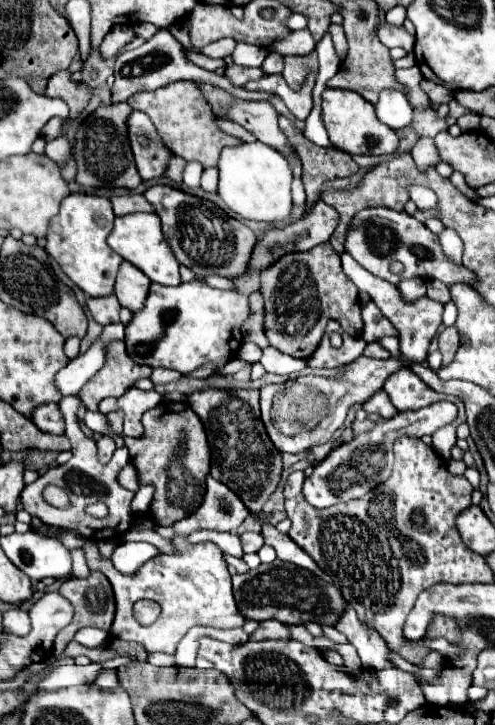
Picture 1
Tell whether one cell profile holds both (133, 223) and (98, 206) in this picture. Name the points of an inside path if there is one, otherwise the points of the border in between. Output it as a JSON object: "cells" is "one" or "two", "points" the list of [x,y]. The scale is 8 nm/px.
{"cells":"two","points":[[115,217],[113,230],[108,236],[107,243],[114,252],[117,252],[123,258],[123,261]]}

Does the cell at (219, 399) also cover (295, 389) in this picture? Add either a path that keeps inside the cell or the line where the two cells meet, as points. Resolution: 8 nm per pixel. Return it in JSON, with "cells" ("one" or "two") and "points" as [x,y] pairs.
{"cells":"two","points":[[259,390],[259,405],[261,419],[264,423],[264,426],[266,427],[266,432],[269,436]]}

